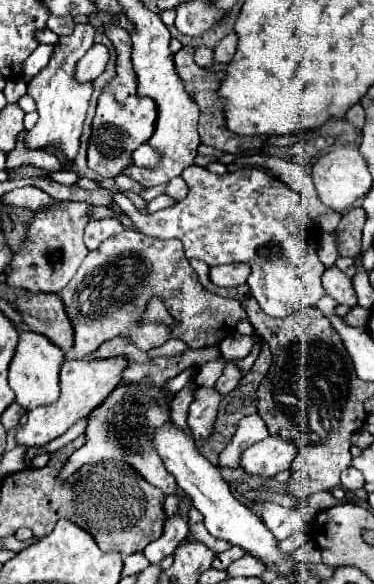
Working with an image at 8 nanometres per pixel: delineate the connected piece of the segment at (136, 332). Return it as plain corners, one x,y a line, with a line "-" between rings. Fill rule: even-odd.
122,231
104,241
96,251
90,251
72,281
60,291
60,299
74,329
74,345
66,351
66,361
84,359
114,337
126,337
142,351
160,347
168,339
182,339
192,349
218,345
236,331
238,321
246,319
240,301
208,293
198,283
178,239
162,241
136,231
-
152,297
164,301
168,313
174,317
172,327
140,321

